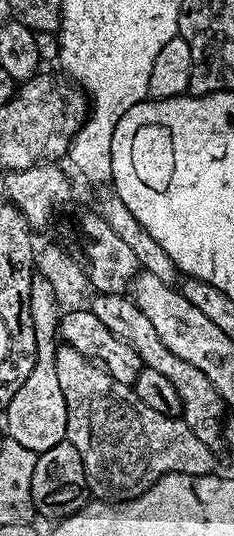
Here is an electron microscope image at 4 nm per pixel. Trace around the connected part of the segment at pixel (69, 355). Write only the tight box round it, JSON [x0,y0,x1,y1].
[55,344,215,503]

